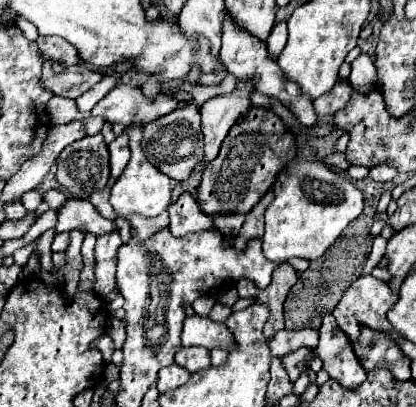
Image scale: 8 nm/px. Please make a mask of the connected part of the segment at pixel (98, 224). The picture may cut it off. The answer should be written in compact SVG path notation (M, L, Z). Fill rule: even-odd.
M66 199L64 207L58 211L58 225L56 229L60 231L72 231L72 229L82 229L90 231L94 235L102 235L108 231L118 229L110 219L104 219L96 207L92 207L90 201L82 199Z

